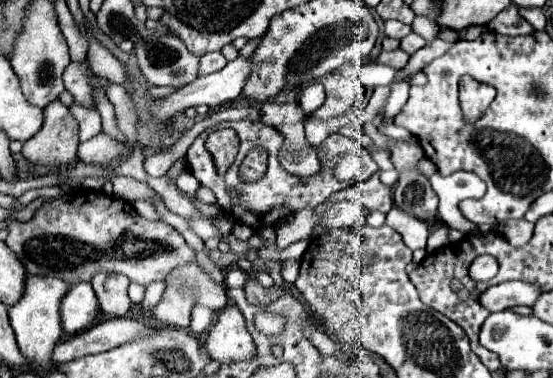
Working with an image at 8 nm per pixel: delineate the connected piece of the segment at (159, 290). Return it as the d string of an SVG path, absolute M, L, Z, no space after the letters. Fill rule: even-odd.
M162 281L148 285L148 287L146 287L146 297L144 297L144 301L142 301L142 307L152 309L152 307L160 301L160 297L162 297L164 289L166 289L166 287L164 287L164 283L162 283Z

